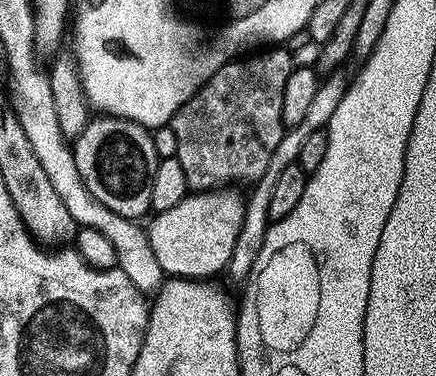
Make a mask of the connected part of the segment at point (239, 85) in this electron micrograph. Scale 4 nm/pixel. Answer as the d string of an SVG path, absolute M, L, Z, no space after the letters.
M276 45L223 63L176 110L170 126L174 129L174 137L178 137L176 160L186 172L189 192L214 191L218 187L240 185L236 183L252 185L265 173L274 149L286 132L282 121L282 92L286 89L286 77L290 77L294 66L294 55L291 50L283 51L284 49L283 46Z

